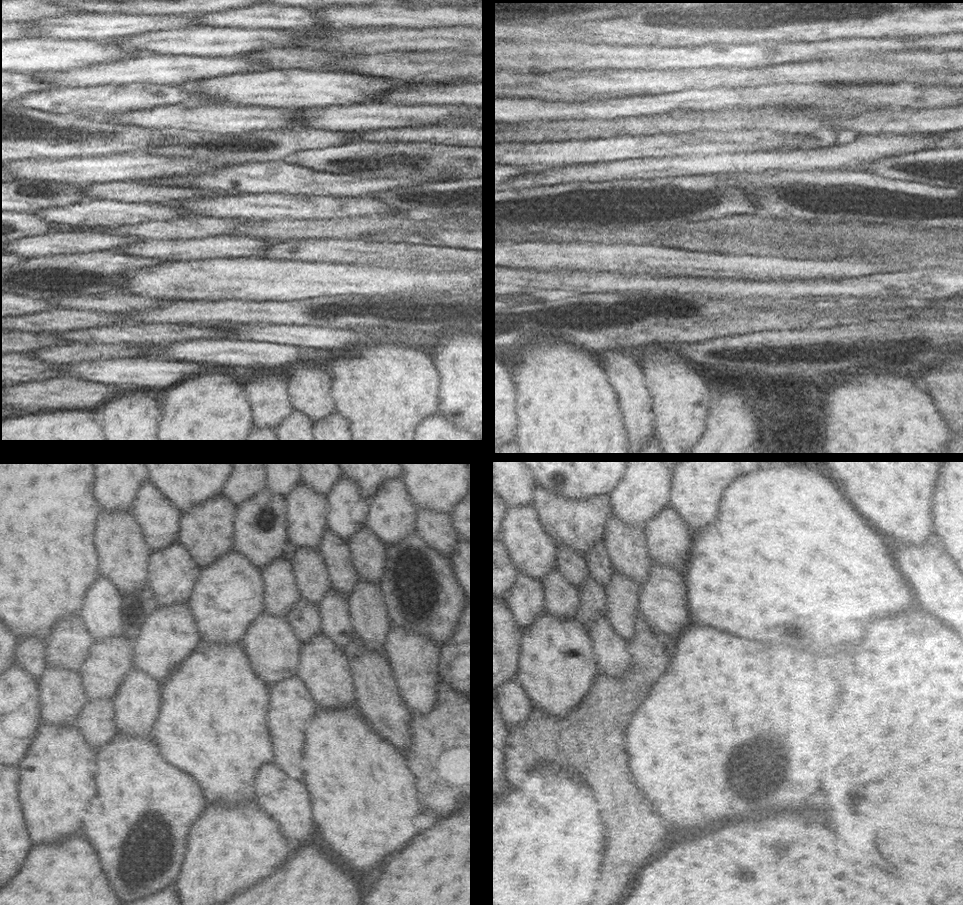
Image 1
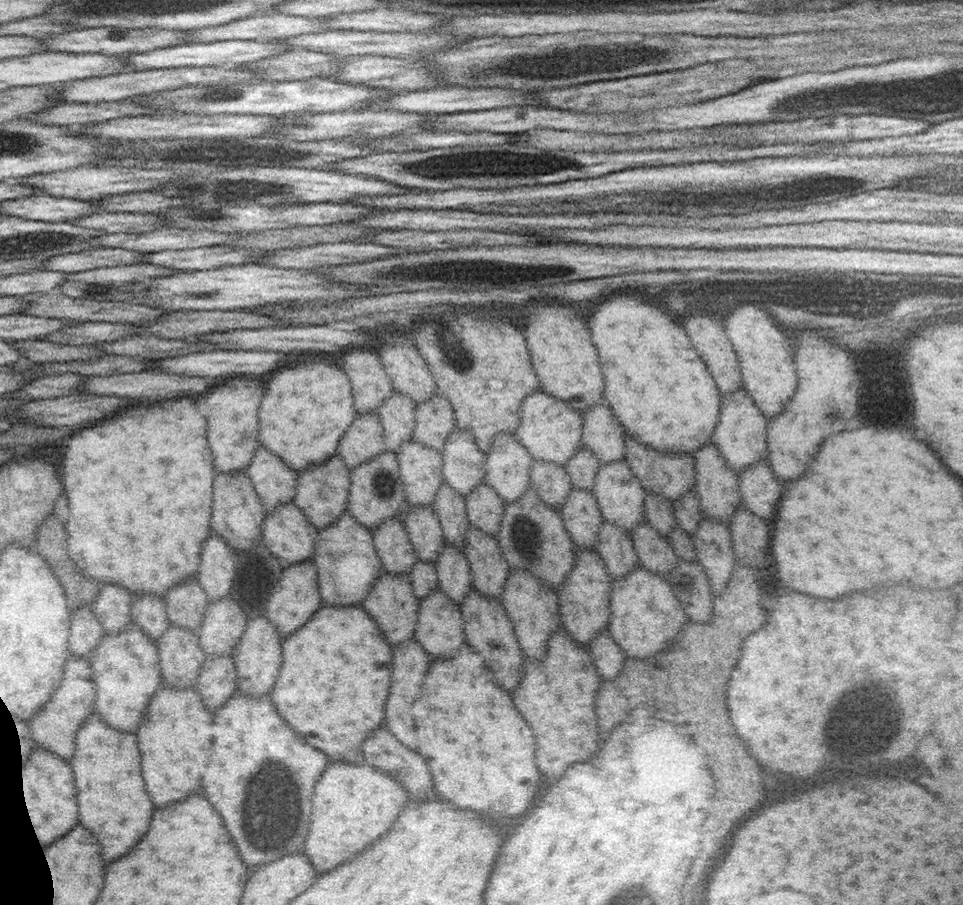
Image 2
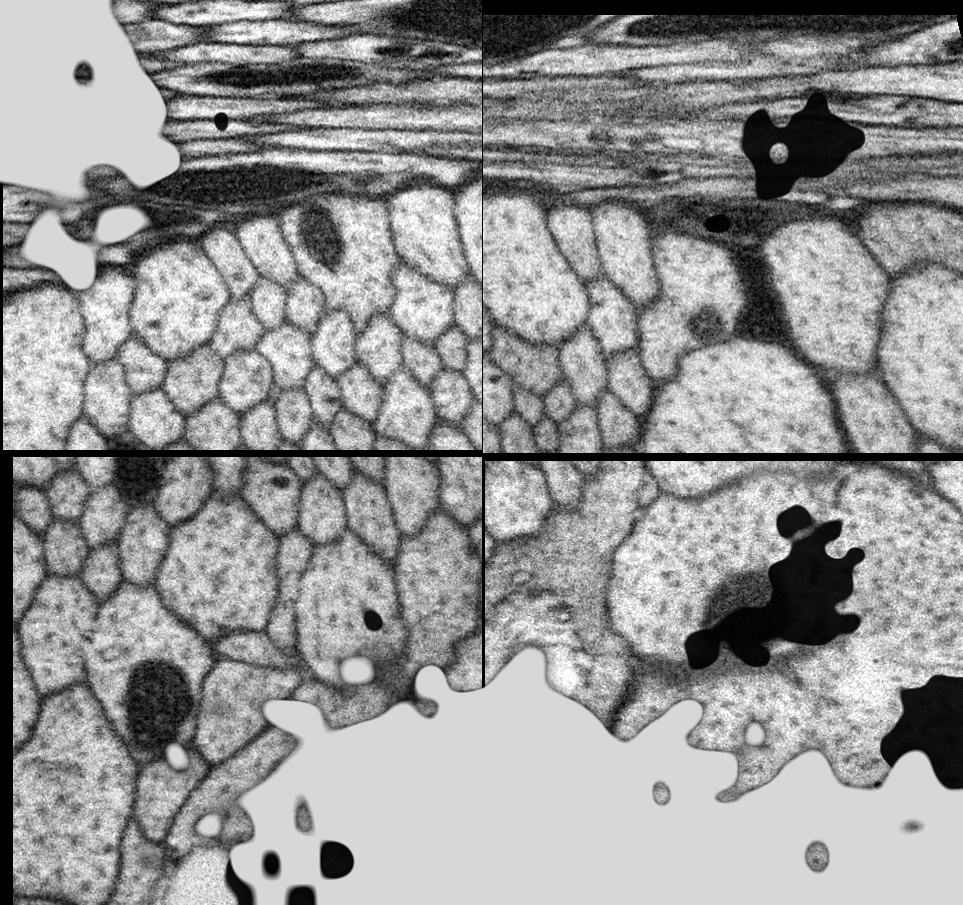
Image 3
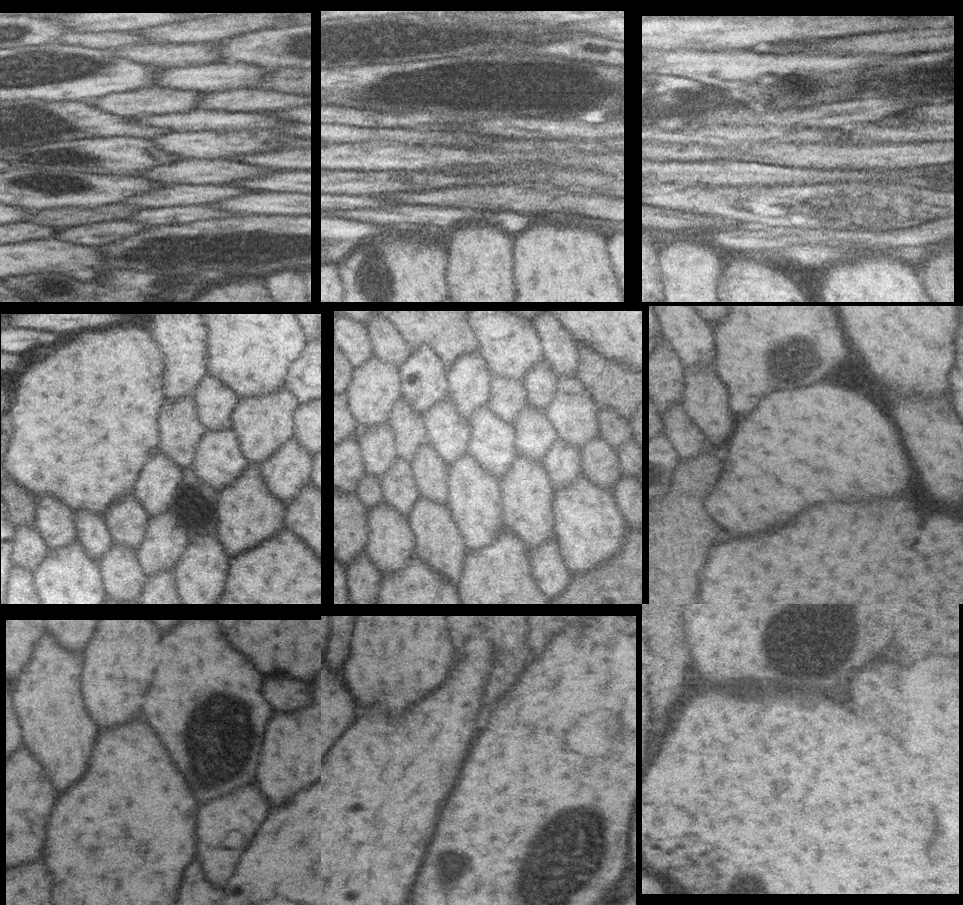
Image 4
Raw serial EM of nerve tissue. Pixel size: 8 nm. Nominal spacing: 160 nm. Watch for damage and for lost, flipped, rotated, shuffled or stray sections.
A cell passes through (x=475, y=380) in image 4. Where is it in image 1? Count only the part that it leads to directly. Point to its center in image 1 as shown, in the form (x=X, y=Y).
(x=391, y=515)

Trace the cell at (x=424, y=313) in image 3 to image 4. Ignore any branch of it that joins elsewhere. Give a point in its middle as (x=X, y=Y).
(x=510, y=346)

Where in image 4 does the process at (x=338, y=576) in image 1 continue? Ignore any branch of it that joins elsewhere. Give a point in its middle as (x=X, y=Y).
(x=410, y=430)

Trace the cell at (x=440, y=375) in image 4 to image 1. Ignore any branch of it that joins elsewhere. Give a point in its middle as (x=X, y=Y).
(x=347, y=511)

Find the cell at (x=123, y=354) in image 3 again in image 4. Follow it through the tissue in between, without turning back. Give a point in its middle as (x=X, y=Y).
(x=214, y=402)

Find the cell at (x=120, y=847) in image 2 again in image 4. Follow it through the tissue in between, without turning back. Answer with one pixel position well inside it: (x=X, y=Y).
(x=48, y=696)

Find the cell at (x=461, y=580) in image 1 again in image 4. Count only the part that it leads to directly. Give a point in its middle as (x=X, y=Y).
(x=534, y=434)

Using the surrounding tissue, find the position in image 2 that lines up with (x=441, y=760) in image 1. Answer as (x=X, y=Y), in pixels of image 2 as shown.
(x=561, y=740)

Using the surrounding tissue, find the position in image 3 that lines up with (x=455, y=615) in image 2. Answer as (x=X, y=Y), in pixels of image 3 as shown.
(x=338, y=530)

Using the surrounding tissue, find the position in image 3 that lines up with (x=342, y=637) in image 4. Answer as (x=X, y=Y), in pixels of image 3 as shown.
(x=292, y=577)

